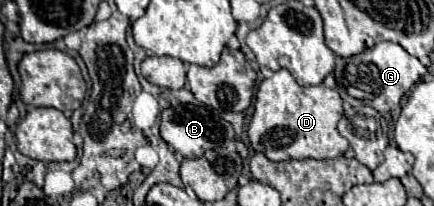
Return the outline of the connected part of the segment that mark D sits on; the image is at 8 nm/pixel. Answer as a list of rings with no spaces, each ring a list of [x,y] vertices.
[[[278,70],[258,88],[254,114],[248,124],[250,146],[254,152],[260,152],[274,162],[342,156],[348,150],[348,140],[336,130],[342,112],[342,98],[336,90],[330,90],[324,84],[300,86],[288,70]]]

